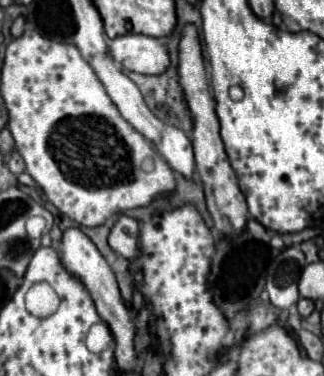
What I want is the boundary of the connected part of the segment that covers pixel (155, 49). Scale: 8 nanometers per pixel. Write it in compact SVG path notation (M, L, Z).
M125 34L117 36L109 46L111 58L125 70L139 74L161 74L169 66L167 48L151 36Z

